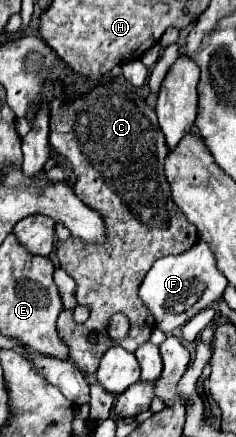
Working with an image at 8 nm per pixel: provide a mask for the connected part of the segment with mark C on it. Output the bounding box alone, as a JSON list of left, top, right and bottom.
[49,81,195,375]

